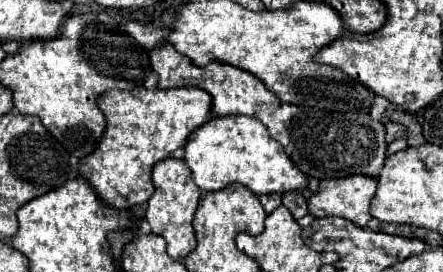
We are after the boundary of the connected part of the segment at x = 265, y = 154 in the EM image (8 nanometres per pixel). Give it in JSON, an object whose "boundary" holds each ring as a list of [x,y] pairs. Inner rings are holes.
{"boundary":[[[248,115],[212,117],[192,131],[184,145],[184,163],[192,173],[192,181],[204,191],[218,191],[230,183],[242,183],[252,193],[286,193],[308,185],[304,173],[284,153],[284,147],[268,135],[268,129]]]}

